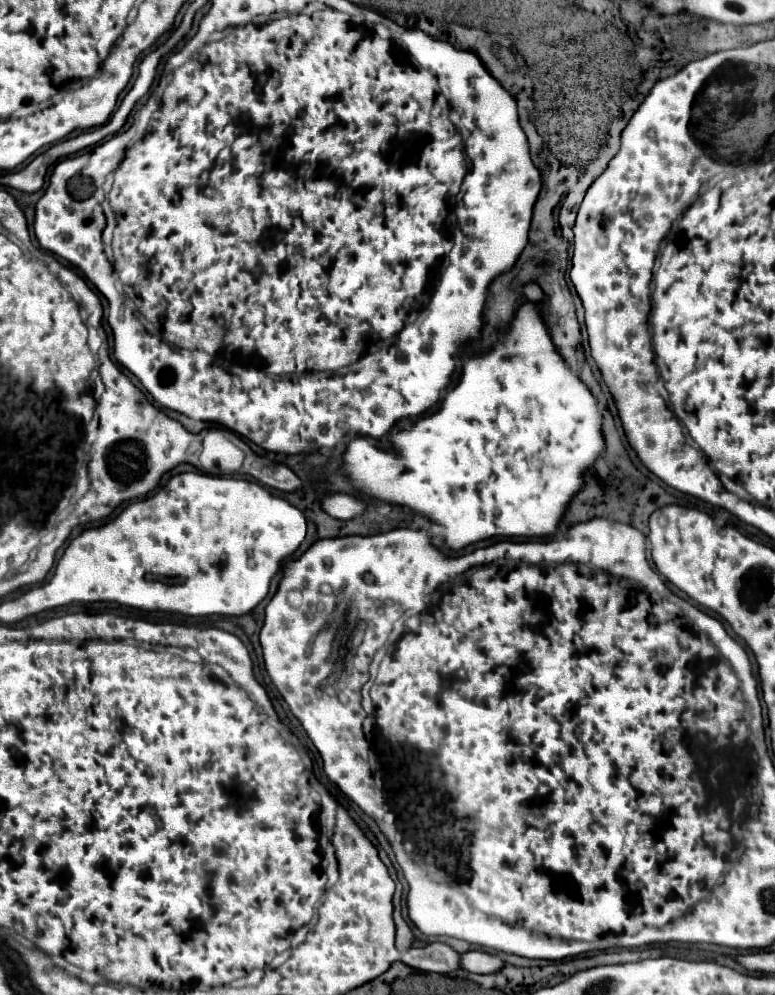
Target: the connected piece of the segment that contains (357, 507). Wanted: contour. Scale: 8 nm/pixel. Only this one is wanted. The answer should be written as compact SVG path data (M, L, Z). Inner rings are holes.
M327 494L323 498L323 508L337 520L349 520L365 510L365 502L349 494Z

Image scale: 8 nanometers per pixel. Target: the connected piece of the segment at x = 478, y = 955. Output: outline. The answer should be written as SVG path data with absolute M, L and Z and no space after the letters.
M475 950L475 952L461 954L461 966L475 974L493 974L499 972L505 966L505 962L497 954Z

